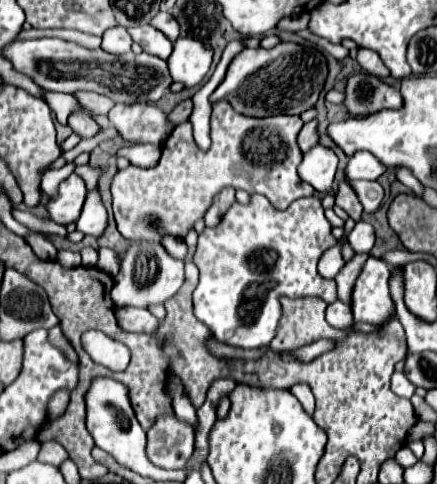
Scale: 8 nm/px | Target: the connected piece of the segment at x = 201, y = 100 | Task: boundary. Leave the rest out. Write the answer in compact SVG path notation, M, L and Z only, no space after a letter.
M238 40L238 42L230 42L222 54L222 60L216 68L216 72L213 73L211 78L204 86L202 86L192 96L193 110L190 114L189 121L194 126L194 142L200 150L206 150L210 146L210 117L212 113L212 106L209 100L210 95L224 80L226 74L226 68L230 64L230 60L244 48L244 42Z

